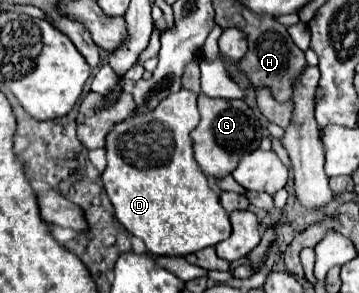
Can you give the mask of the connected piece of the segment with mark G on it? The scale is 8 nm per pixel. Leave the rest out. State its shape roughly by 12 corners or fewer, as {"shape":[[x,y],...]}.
{"shape":[[199,94],[195,160],[225,178],[259,148],[261,122],[243,100]]}

